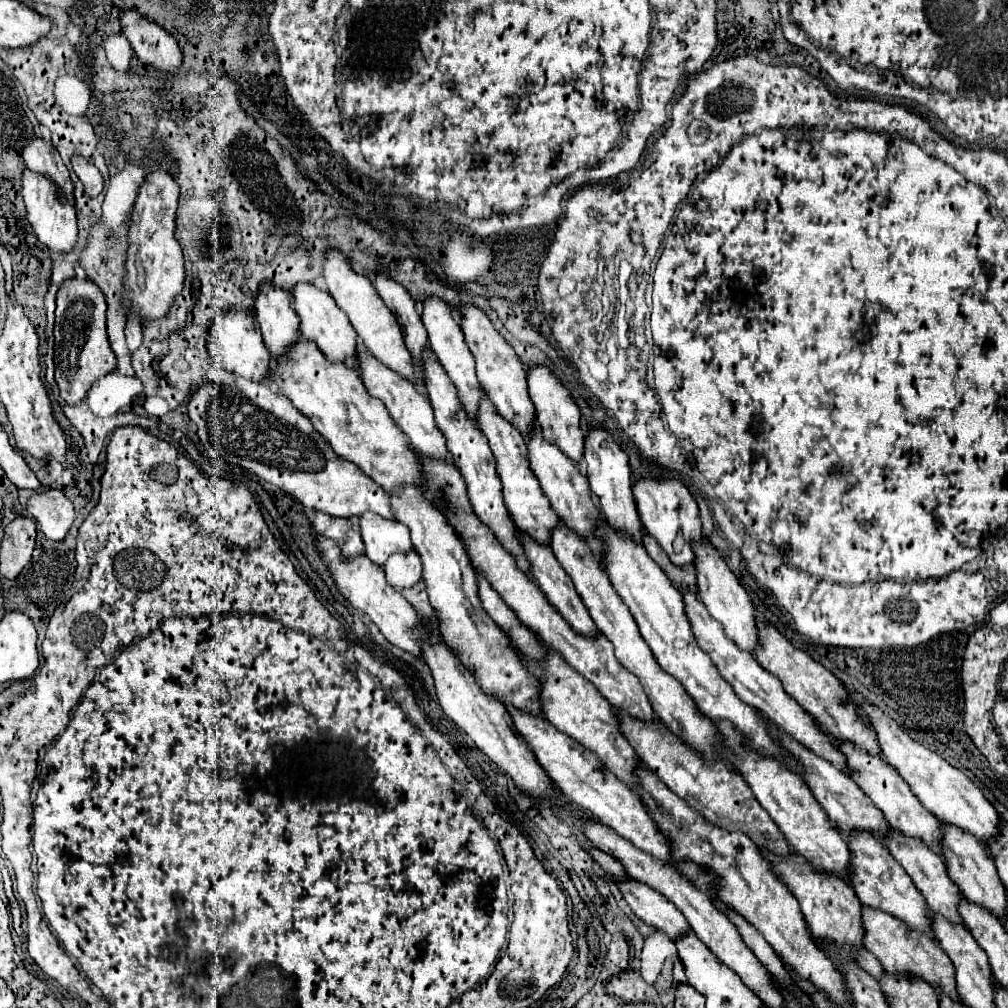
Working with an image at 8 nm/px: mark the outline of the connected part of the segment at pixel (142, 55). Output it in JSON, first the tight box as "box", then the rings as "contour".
{"box":[120,11,182,73],"contour":[[[138,11],[120,13],[120,31],[132,43],[134,53],[146,65],[154,65],[162,71],[176,73],[182,63],[182,53],[176,39],[158,27],[154,21],[148,21]]]}

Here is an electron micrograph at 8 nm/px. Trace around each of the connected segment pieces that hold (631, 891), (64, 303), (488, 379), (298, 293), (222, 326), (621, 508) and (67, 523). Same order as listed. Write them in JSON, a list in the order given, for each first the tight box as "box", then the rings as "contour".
[{"box":[616,877,690,939],"contour":[[[628,877],[626,881],[616,881],[616,885],[618,885],[622,897],[626,899],[626,903],[630,905],[630,909],[634,911],[634,915],[640,917],[644,923],[664,931],[670,939],[678,937],[678,933],[686,933],[686,929],[690,929],[690,925],[682,917],[682,913],[670,901],[666,901],[666,897],[662,893],[654,891],[646,883],[640,883],[640,881]]]},{"box":[56,279,116,403],"contour":[[[66,279],[56,295],[56,383],[62,399],[68,403],[80,403],[86,397],[90,385],[116,369],[116,357],[110,349],[106,335],[106,299],[102,289],[92,279]]]},{"box":[460,303,536,433],"contour":[[[466,303],[460,307],[460,315],[462,315],[460,327],[464,333],[464,341],[476,359],[476,375],[478,375],[482,389],[494,401],[498,413],[506,421],[510,421],[520,433],[524,433],[526,429],[530,429],[530,425],[536,423],[534,405],[528,397],[524,365],[520,363],[512,345],[496,331],[496,327],[492,325],[492,321],[488,319],[488,315],[482,309],[478,309],[474,303]]]},{"box":[292,283,356,361],"contour":[[[296,283],[292,287],[294,311],[300,317],[300,333],[306,339],[314,339],[316,345],[330,357],[330,361],[352,361],[356,349],[356,333],[342,309],[336,307],[334,299],[312,283]]]},{"box":[206,311,270,381],"contour":[[[224,311],[218,313],[208,327],[206,333],[206,349],[210,357],[216,357],[224,369],[230,373],[238,373],[250,381],[266,381],[266,369],[270,363],[270,353],[262,341],[262,333],[258,329],[256,317],[248,311]]]},{"box":[584,423,642,541],"contour":[[[602,423],[594,425],[584,439],[584,461],[588,465],[588,483],[594,487],[596,497],[600,499],[602,515],[614,525],[616,529],[622,529],[622,533],[628,533],[628,537],[634,537],[634,541],[642,541],[642,523],[636,513],[636,505],[632,499],[632,473],[628,467],[628,455],[616,445],[612,435],[604,429]]]},{"box":[26,489,76,541],"contour":[[[58,489],[34,493],[28,499],[26,511],[28,511],[28,517],[36,521],[38,529],[50,541],[62,541],[76,517],[70,499]]]}]

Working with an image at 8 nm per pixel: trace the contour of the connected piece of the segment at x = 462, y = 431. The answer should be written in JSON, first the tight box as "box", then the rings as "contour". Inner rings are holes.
{"box":[422,349,530,575],"contour":[[[426,349],[422,353],[422,367],[424,367],[426,389],[428,389],[428,401],[434,409],[436,425],[442,431],[442,435],[446,437],[446,447],[448,447],[454,463],[458,465],[462,477],[466,479],[468,497],[470,497],[470,503],[472,503],[476,515],[480,517],[482,523],[486,523],[490,529],[494,529],[502,547],[506,547],[506,551],[510,551],[514,555],[518,567],[530,575],[530,569],[526,569],[526,557],[522,557],[522,545],[514,533],[514,521],[512,521],[512,517],[504,505],[504,499],[502,499],[502,483],[496,477],[498,473],[496,473],[496,465],[494,465],[494,455],[490,453],[490,447],[488,447],[484,433],[478,429],[478,425],[464,411],[454,383],[448,379],[448,373],[440,365],[440,361],[432,349]],[[484,507],[486,507],[486,511],[484,511]]]}

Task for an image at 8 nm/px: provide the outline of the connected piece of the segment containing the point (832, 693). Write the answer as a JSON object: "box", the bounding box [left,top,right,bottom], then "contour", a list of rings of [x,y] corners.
{"box":[754,617,878,755],"contour":[[[756,617],[756,623],[758,623],[758,647],[754,651],[754,659],[758,661],[758,665],[762,665],[768,673],[778,677],[784,691],[792,699],[796,699],[804,711],[808,711],[812,717],[816,717],[816,721],[824,729],[828,729],[830,735],[834,735],[836,739],[848,739],[848,741],[860,745],[862,749],[870,751],[872,755],[878,755],[878,745],[874,745],[874,733],[870,733],[870,729],[866,729],[866,725],[860,725],[862,721],[858,721],[858,717],[854,717],[854,703],[850,703],[850,705],[842,703],[842,699],[846,699],[848,691],[840,683],[840,679],[836,675],[832,675],[828,669],[824,669],[820,663],[816,663],[808,653],[796,649],[784,635],[780,635],[774,629],[774,625],[770,621]]]}

